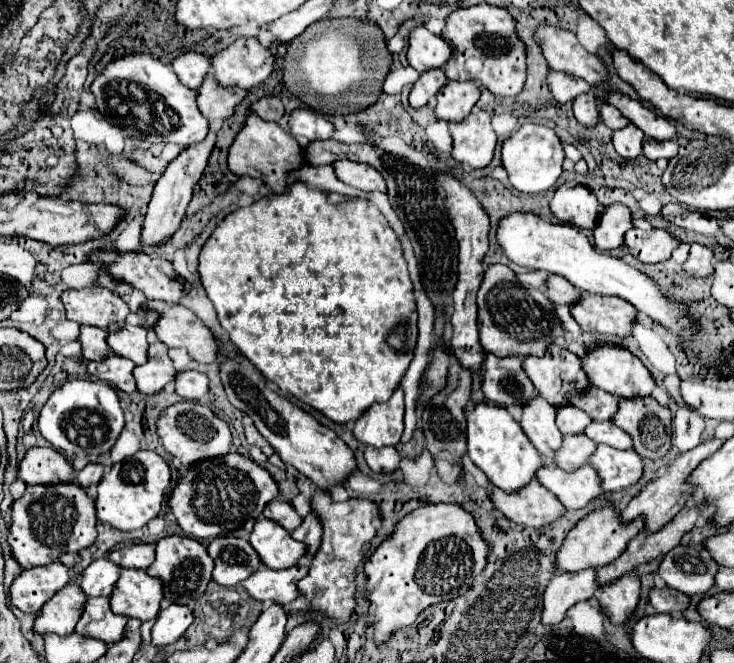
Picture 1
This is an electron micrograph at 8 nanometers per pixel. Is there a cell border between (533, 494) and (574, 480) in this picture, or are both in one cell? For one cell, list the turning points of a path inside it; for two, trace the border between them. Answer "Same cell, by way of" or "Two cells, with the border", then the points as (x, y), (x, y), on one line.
Two cells, with the border (535, 478), (540, 482), (540, 485), (543, 485), (546, 489), (549, 489), (550, 493), (553, 493), (562, 502), (562, 505), (565, 505), (566, 509)

